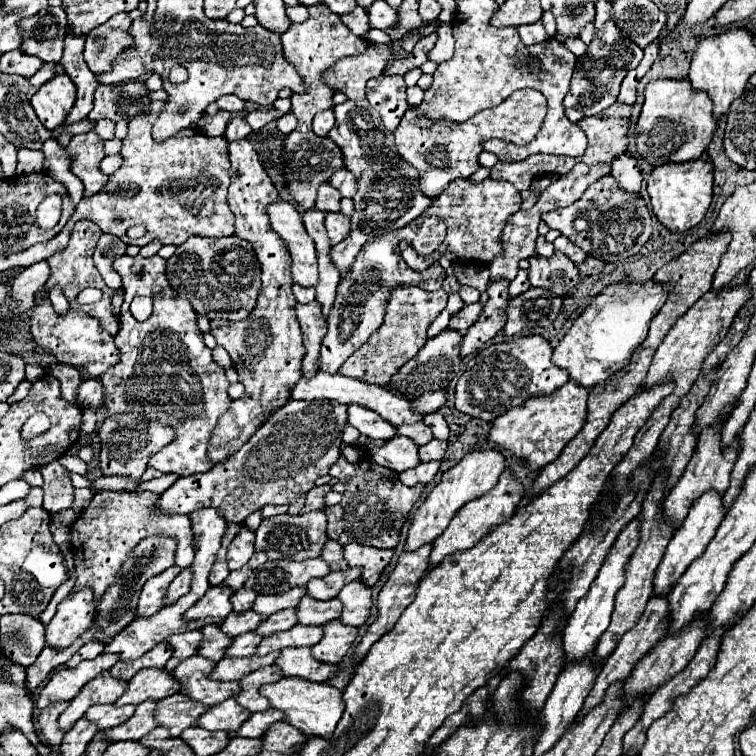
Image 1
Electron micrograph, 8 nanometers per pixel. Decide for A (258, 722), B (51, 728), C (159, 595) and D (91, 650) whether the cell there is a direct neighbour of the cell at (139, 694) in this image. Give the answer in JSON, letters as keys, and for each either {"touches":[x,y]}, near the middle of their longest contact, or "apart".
{"A":"apart","B":"apart","C":"apart","D":"apart"}

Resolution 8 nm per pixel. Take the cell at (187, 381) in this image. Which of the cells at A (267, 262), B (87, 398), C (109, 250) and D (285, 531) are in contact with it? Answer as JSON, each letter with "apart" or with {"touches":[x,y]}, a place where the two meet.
{"A":{"touches":[212,432]},"B":{"touches":[104,392]},"C":{"touches":[117,271]},"D":"apart"}

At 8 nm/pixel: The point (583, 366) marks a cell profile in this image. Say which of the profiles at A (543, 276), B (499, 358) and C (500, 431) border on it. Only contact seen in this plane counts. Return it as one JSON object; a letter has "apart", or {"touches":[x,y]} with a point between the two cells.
{"A":"apart","B":{"touches":[558,366]},"C":{"touches":[578,384]}}

